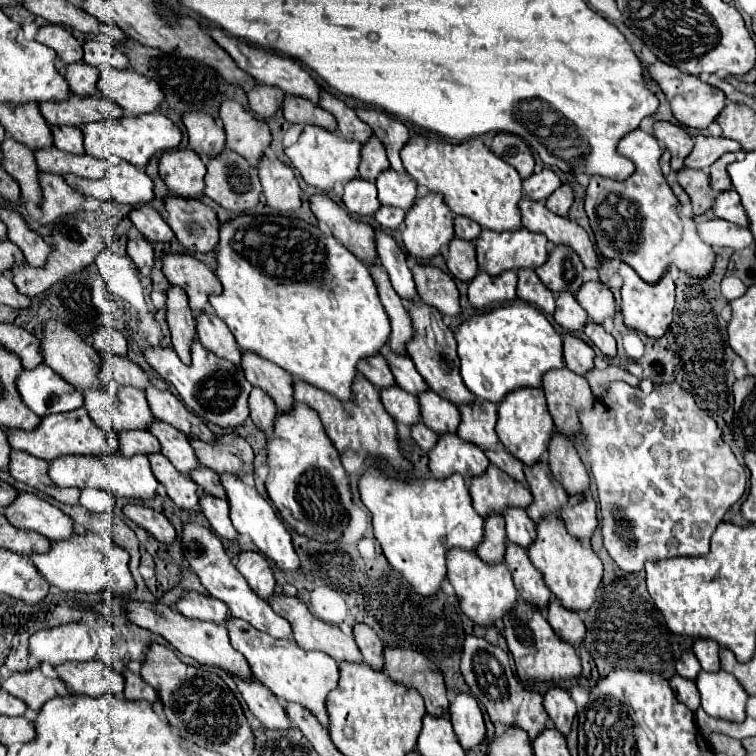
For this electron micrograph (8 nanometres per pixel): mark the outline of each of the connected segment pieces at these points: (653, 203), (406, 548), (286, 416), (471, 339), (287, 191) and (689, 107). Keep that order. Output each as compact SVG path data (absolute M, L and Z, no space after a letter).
M638 128L620 140L618 152L636 164L636 172L626 182L594 176L586 190L586 214L600 256L626 262L648 284L660 282L672 266L690 278L708 278L716 252L698 236L694 218L682 214L682 206L658 164L662 156L658 140Z
M372 464L358 478L358 492L372 514L374 536L380 542L384 556L402 572L418 594L434 594L440 590L440 584L446 578L446 550L476 550L478 542L482 542L484 518L472 508L468 486L460 474L452 474L444 480L418 478L404 482L386 476Z
M294 402L290 412L280 412L274 420L274 434L266 442L266 464L268 464L268 478L266 490L272 504L280 510L284 522L288 522L298 534L314 538L318 542L336 542L342 538L342 532L348 524L348 510L352 506L350 488L348 488L348 474L340 464L340 454L326 436L318 414L302 402Z
M510 302L510 304L496 306L496 308L490 308L484 312L476 312L456 328L454 338L458 342L460 372L462 372L466 388L474 396L496 402L496 404L508 392L512 392L516 388L540 388L544 372L564 366L562 336L554 330L554 326L546 320L546 316L536 306L526 304L526 302Z
M264 154L258 162L258 172L270 208L280 212L296 212L300 208L300 186L288 164Z
M656 62L652 64L650 68L650 76L660 84L662 92L666 94L670 106L672 106L672 112L674 112L674 118L684 124L684 126L690 126L690 128L698 128L698 130L704 130L708 128L716 118L718 114L722 112L722 108L726 106L726 96L722 90L718 88L712 88L708 84L704 84L700 78L696 76L690 76L686 72L680 72L678 68L674 66L666 66L662 62Z

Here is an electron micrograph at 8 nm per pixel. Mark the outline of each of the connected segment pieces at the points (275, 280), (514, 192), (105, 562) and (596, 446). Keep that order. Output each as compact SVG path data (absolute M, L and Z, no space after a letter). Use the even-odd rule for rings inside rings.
M240 214L236 218L224 222L220 226L220 242L216 246L216 262L218 262L216 276L222 282L222 292L210 294L210 304L216 312L216 316L226 322L226 326L230 328L230 332L236 338L238 346L242 350L256 352L258 356L262 356L262 358L278 364L280 368L288 370L292 376L296 376L296 378L300 378L300 380L304 380L304 382L308 382L320 390L326 390L332 396L336 396L338 400L346 402L352 394L352 388L350 388L352 380L358 376L358 370L356 370L358 360L368 358L370 354L376 354L380 350L380 346L384 346L390 338L390 322L386 318L384 306L380 304L380 298L378 298L378 292L376 292L374 280L370 278L368 268L346 246L342 246L334 236L324 234L318 226L304 222L302 218L284 216L284 214Z
M412 136L400 150L406 172L432 192L442 192L450 210L458 216L468 216L482 228L496 232L518 230L522 226L518 214L518 200L522 198L520 174L498 158L480 138L466 142L446 142L426 136Z
M86 530L84 534L72 534L66 540L50 542L50 550L44 554L30 554L36 570L48 580L48 584L64 592L102 592L106 588L128 596L134 590L134 578L128 570L128 552L114 542L104 542L100 534Z
M610 382L604 396L594 400L594 408L590 410L582 410L578 414L580 418L580 432L586 438L586 450L590 456L590 468L592 468L592 476L596 480L598 486L598 498L600 498L600 516L602 516L602 536L604 536L604 546L608 550L608 554L612 556L612 560L626 572L640 572L644 570L644 562L646 560L664 560L664 558L674 558L674 556L702 556L708 552L708 544L710 538L716 530L716 526L722 522L726 510L740 500L740 496L746 490L746 472L740 466L740 462L736 460L736 456L732 454L730 446L722 440L722 430L716 426L714 418L700 410L694 396L690 392L686 392L682 386L678 386L676 382L668 382L668 384L656 384L652 388L650 394L644 394L640 388L628 386L626 382ZM614 512L618 512L624 522L618 522L614 518ZM630 526L630 536L628 540L622 538L622 528Z

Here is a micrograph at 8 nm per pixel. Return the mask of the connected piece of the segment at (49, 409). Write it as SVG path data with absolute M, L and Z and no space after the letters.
M38 364L32 370L22 370L16 378L16 388L22 396L22 402L40 418L84 406L82 392L46 364Z

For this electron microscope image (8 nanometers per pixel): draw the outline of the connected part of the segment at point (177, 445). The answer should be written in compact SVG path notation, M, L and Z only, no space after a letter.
M154 420L150 426L148 426L148 432L152 432L160 446L162 446L162 454L182 472L182 474L190 474L190 470L194 466L198 466L198 460L196 460L196 454L188 442L188 438L176 430L174 426L162 422L162 420Z

